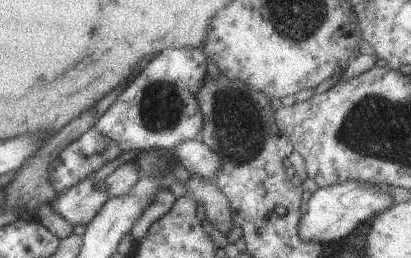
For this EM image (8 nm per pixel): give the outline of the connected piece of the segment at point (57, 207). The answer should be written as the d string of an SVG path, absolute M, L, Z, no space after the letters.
M89 175L56 194L49 205L72 226L87 225L107 198L104 180L95 181Z

